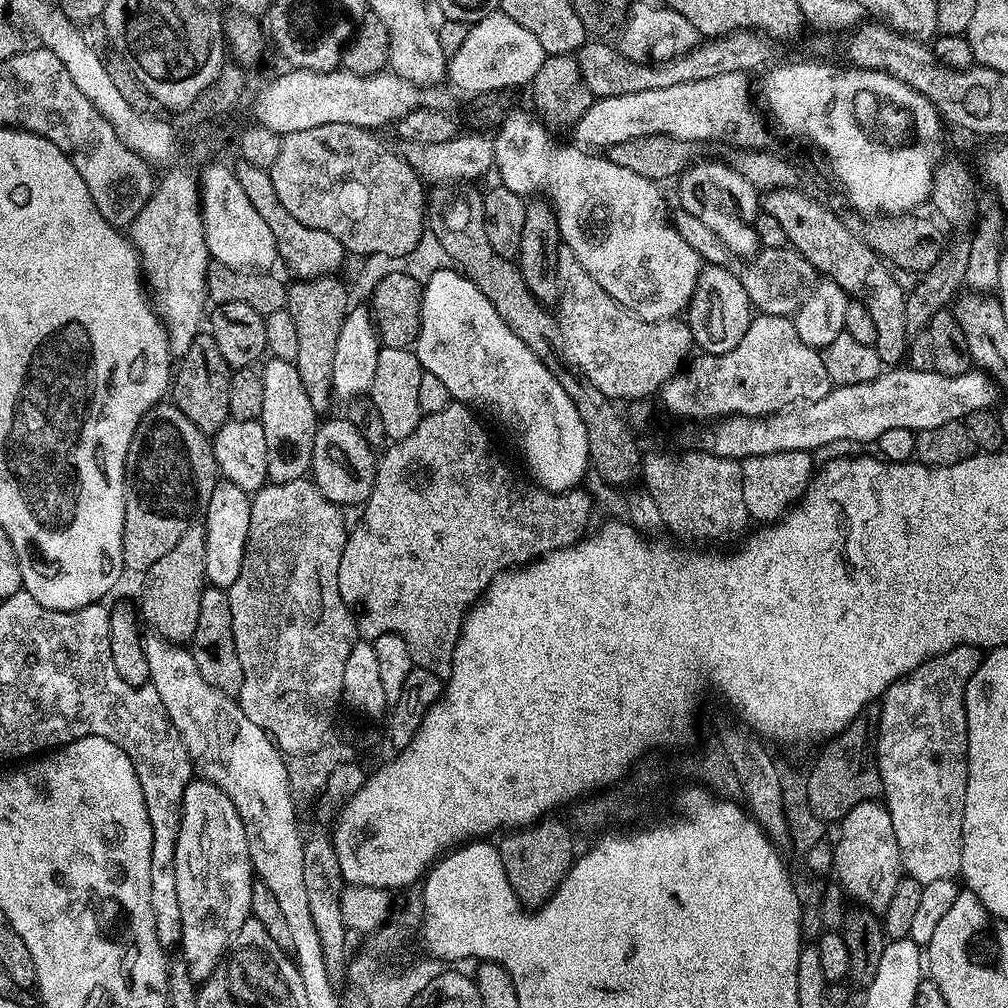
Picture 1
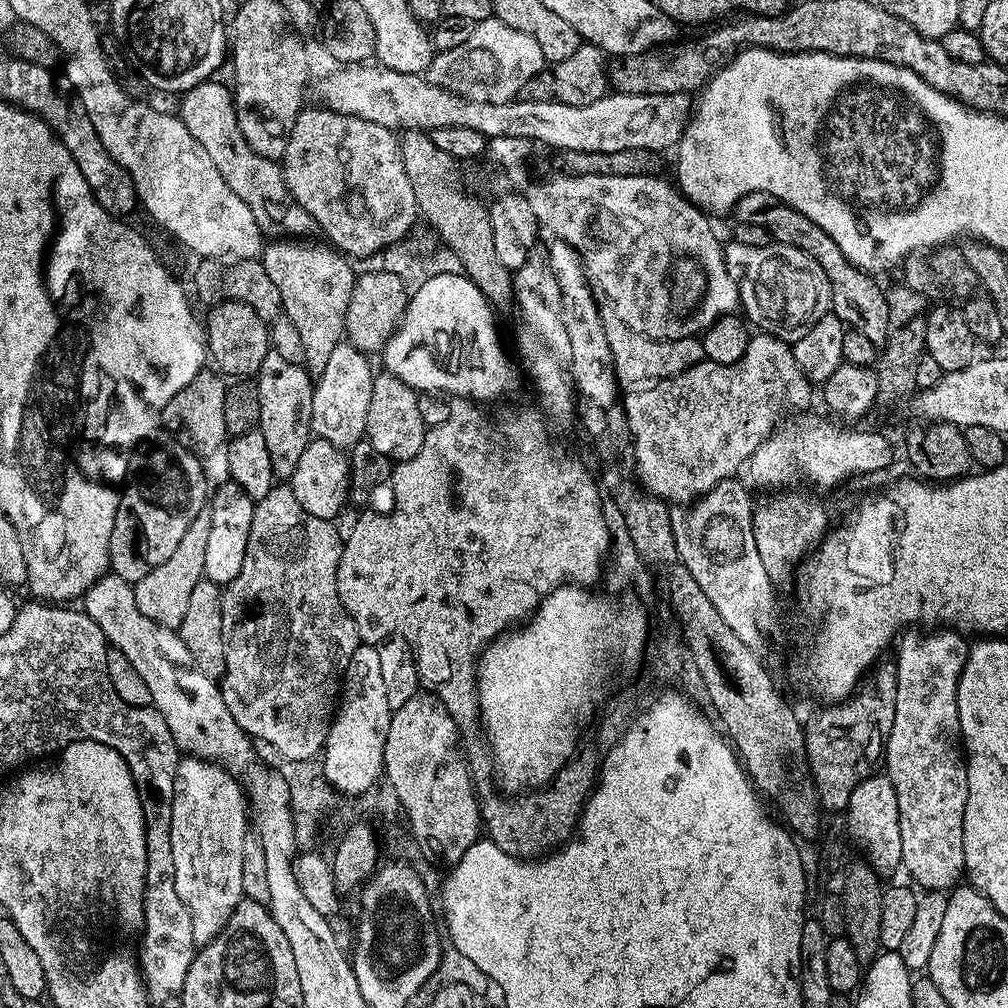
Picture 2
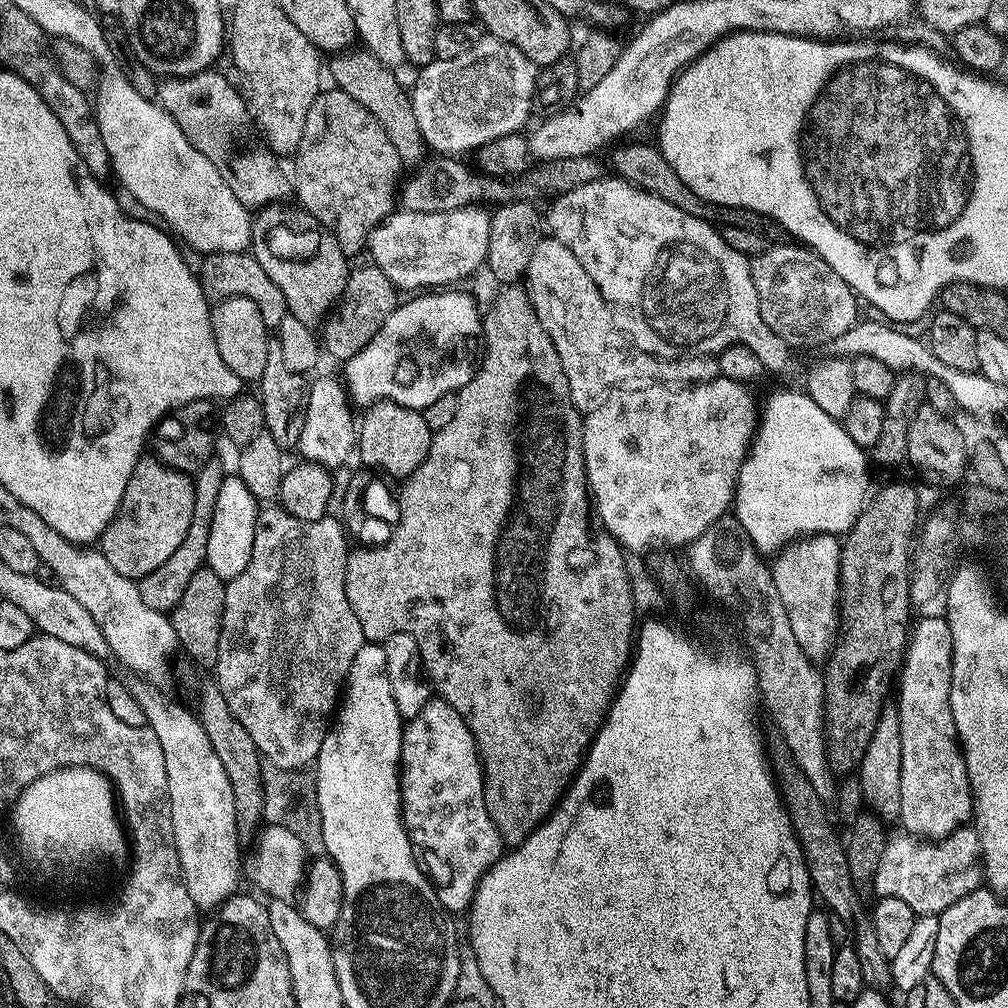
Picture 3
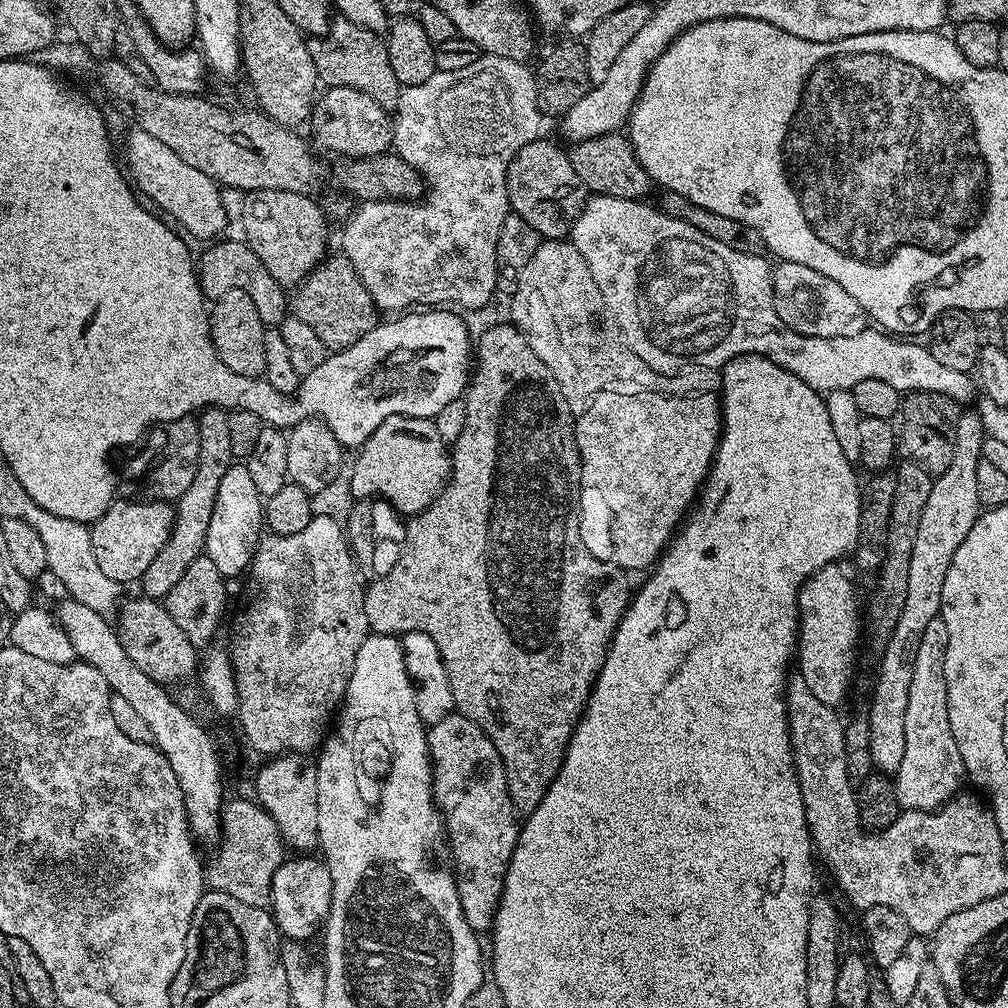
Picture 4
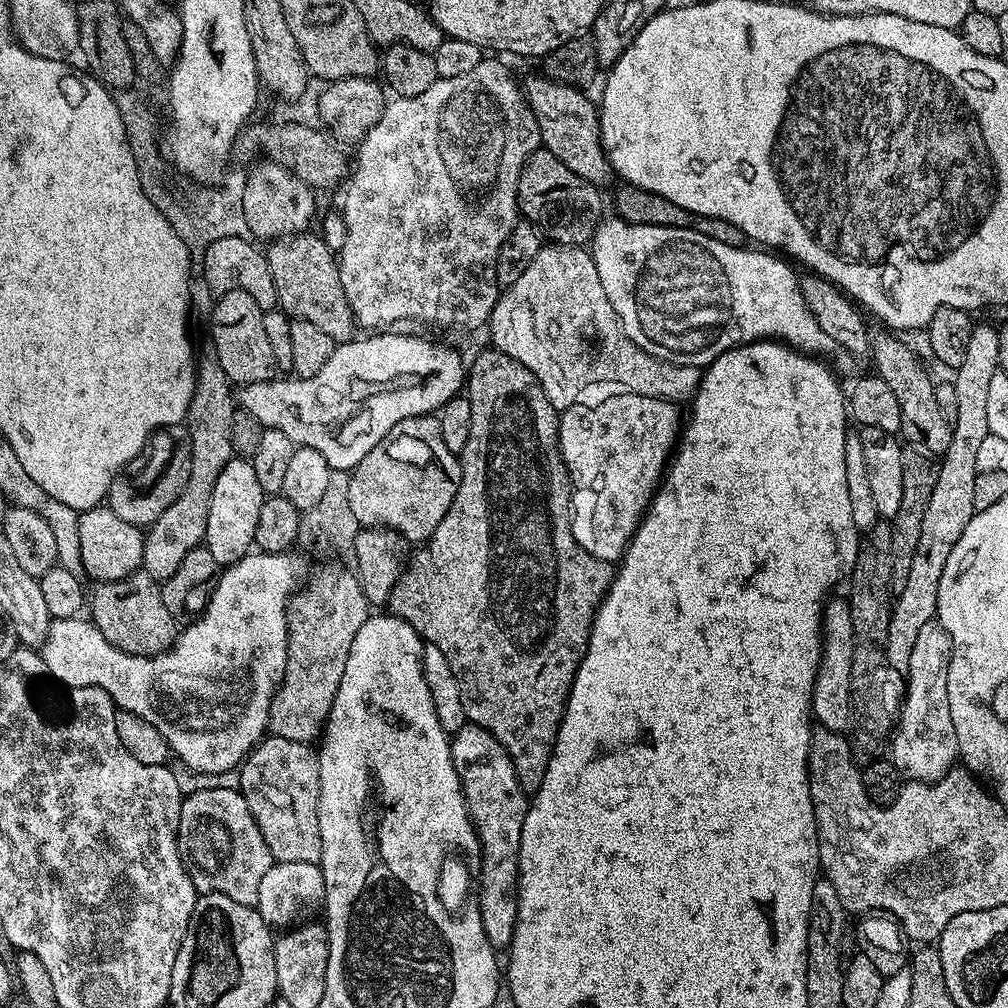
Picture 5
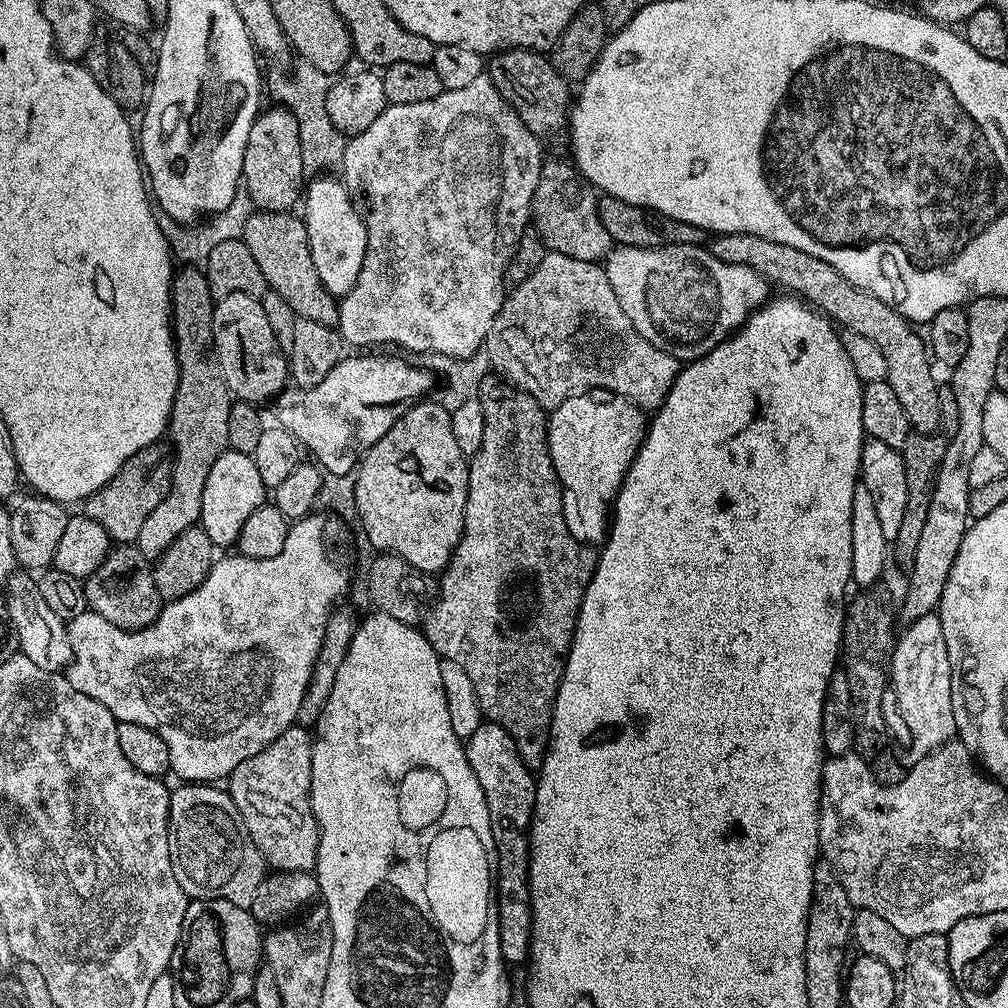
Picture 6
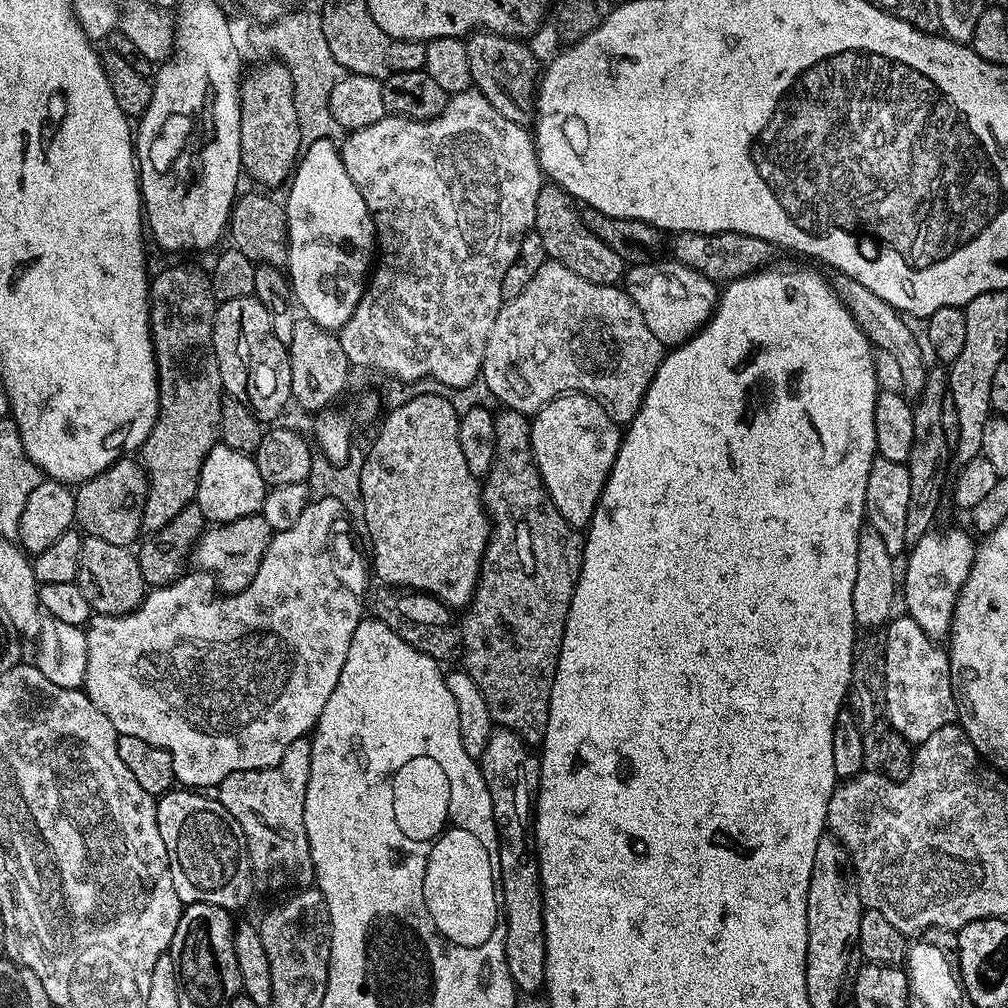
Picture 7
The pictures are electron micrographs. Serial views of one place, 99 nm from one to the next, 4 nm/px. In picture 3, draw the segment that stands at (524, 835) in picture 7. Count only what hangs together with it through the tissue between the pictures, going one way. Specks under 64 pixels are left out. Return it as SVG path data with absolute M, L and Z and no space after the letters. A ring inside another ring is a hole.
M429 698L413 720L404 724L400 751L400 803L412 852L426 869L442 906L450 914L467 913L480 879L505 855L506 845L494 818L490 818L490 810L486 808L484 767L474 734L470 734L470 726L466 726L462 714L458 714L450 702Z

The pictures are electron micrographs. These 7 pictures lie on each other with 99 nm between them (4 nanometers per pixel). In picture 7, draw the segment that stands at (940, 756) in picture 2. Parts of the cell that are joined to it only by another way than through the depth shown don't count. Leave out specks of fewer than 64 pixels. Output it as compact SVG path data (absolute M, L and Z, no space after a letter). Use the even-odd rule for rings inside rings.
M906 614L897 615L887 625L887 632L888 636L886 635L884 640L884 691L882 693L884 708L888 711L886 720L891 731L905 736L913 745L919 746L926 738L942 730L942 726L953 723L957 719L954 678L950 674L948 654L941 645L940 648L936 645L939 643L928 636L926 630L922 630L922 626L918 626L918 622L914 622L914 618Z

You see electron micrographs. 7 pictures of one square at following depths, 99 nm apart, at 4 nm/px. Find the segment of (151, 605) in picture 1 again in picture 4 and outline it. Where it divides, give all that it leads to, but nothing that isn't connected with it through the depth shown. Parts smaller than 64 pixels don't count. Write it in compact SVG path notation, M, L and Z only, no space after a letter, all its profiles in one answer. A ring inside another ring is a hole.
M207 407L199 413L200 445L198 446L198 471L194 474L194 482L186 489L186 494L175 501L176 521L172 527L170 538L162 550L158 550L158 558L150 562L146 574L139 578L139 587L142 586L143 595L151 600L163 601L165 596L178 586L182 574L186 574L194 558L205 555L206 530L210 530L210 517L214 514L214 502L218 498L218 490L226 470L234 463L230 450L230 426L228 412L223 408Z

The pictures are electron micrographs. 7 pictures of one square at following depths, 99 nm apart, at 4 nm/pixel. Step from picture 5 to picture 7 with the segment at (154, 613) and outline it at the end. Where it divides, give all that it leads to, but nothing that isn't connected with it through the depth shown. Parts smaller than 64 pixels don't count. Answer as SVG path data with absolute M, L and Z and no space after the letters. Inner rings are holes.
M85 535L80 542L75 583L85 595L91 611L101 616L121 616L132 612L146 595L144 575L131 547L114 546L97 536Z

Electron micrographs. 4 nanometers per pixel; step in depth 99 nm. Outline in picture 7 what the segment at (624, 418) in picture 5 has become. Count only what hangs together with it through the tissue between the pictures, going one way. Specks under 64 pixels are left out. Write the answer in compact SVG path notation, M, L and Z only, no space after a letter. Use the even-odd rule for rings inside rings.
M580 392L555 396L531 417L530 446L544 489L556 509L573 528L580 530L592 519L606 478L618 458L621 425L609 416L603 404Z

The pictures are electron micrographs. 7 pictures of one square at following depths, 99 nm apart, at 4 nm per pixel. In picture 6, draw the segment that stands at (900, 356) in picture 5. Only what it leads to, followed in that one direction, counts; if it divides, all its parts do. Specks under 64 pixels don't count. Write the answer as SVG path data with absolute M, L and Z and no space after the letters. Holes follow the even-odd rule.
M725 232L711 241L710 251L722 258L722 262L746 266L765 280L789 288L792 291L789 293L795 294L825 316L837 321L840 319L845 329L862 334L862 338L870 338L886 357L887 382L890 390L894 390L902 410L906 410L909 429L912 432L935 433L940 428L940 388L932 373L934 364L930 359L929 345L925 337L921 333L919 336L912 329L915 327L893 308L886 306L882 298L874 298L874 294L854 286L842 274L838 274L830 262L822 262L822 258L814 258L814 254L806 254L806 250L797 250L795 246L785 246L783 242L770 242L770 238Z

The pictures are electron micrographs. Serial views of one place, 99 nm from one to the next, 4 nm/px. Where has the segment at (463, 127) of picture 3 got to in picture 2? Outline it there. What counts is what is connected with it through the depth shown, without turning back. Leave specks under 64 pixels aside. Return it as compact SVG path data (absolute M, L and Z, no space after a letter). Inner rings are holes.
M489 18L476 23L474 34L455 50L436 52L426 73L426 79L439 88L464 96L474 102L507 104L519 97L522 86L545 71L546 61L538 42L520 30Z

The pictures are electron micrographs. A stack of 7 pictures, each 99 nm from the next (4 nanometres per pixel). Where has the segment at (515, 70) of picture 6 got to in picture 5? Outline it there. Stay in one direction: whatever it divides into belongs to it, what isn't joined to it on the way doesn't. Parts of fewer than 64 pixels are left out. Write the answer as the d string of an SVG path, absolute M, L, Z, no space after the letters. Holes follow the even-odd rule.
M543 74L528 76L522 80L522 91L528 109L534 114L534 122L538 122L540 143L546 151L554 154L567 169L597 186L604 186L608 179L613 179L612 166L604 155L604 147L600 144L600 117L595 103L584 97L579 88L571 88L557 80L549 80Z

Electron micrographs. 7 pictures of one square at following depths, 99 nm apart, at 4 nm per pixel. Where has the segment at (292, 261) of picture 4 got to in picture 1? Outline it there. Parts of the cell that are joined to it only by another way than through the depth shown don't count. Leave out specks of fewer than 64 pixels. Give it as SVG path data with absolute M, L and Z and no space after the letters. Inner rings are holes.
M335 275L297 279L287 285L287 309L290 318L294 318L294 327L298 329L298 358L295 360L302 386L306 386L306 395L310 397L310 406L318 414L324 414L328 403L334 400L332 375L334 374L334 345L338 342L338 330L349 312L346 306L346 284Z

